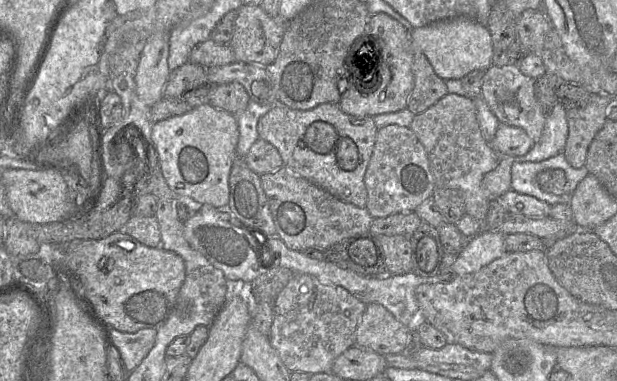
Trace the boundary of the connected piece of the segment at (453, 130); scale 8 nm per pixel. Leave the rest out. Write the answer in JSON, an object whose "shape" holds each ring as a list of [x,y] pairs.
{"shape":[[[448,93],[426,111],[415,115],[409,127],[427,152],[435,187],[459,190],[465,214],[479,221],[483,230],[491,202],[483,189],[483,179],[498,166],[500,156],[481,132],[473,99]]]}

